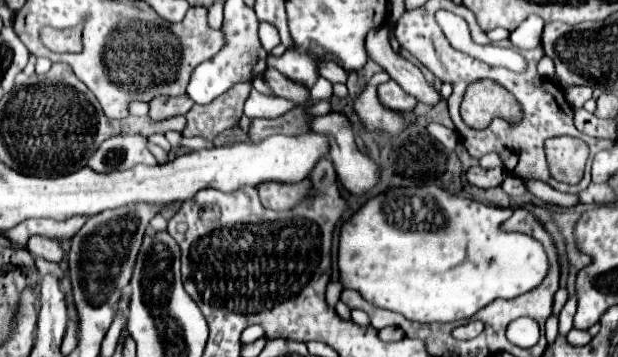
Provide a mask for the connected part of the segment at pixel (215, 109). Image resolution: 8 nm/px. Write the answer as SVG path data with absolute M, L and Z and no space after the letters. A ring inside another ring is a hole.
M239 83L221 97L213 99L209 107L191 107L191 111L185 115L187 127L183 129L183 135L215 139L221 131L235 127L243 115L243 103L249 97L249 91L251 83Z

